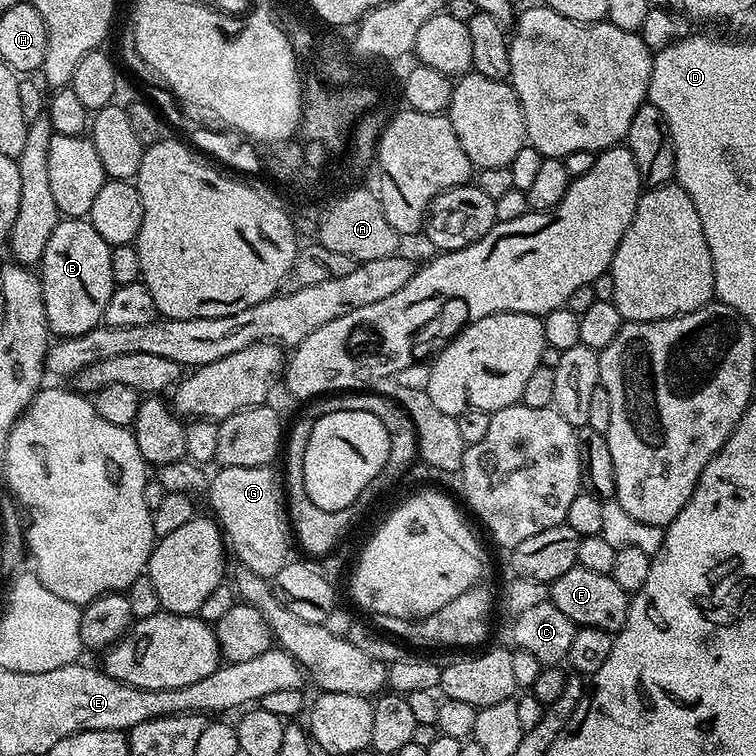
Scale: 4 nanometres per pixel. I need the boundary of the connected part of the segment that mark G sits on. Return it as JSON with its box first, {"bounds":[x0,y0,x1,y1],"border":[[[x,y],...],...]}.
{"bounds":[206,466,294,578],"border":[[[230,466],[229,468],[217,467],[216,473],[211,473],[206,497],[208,504],[212,507],[211,515],[220,526],[224,534],[227,547],[240,559],[240,568],[249,568],[254,574],[265,578],[274,578],[282,566],[290,562],[288,556],[294,552],[294,537],[292,524],[288,520],[288,505],[286,493],[277,469],[272,466]]]}

